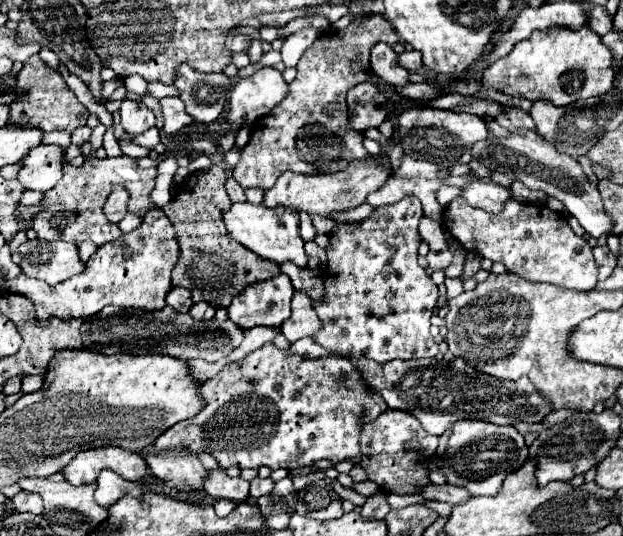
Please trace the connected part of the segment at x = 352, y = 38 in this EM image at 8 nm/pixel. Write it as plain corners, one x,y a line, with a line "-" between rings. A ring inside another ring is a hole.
361,16
345,30
323,32
303,52
297,64
297,78
289,84
289,94
267,116
251,124
249,142
241,152
241,160
231,168
235,172
233,178
243,190
267,190
285,170
297,174
339,172
351,160
369,160
361,144
363,134
347,128
345,94
359,82
373,82
375,86
381,82
369,66
369,50
377,42
395,46
401,38
383,16

